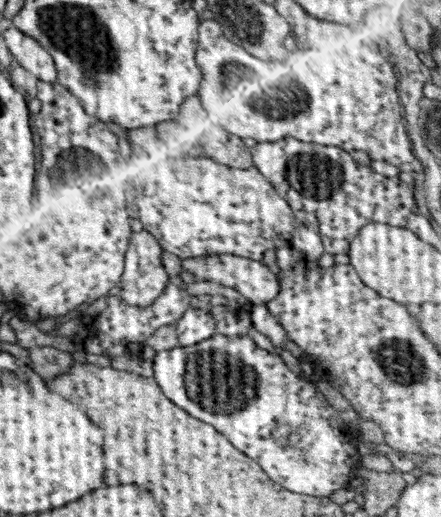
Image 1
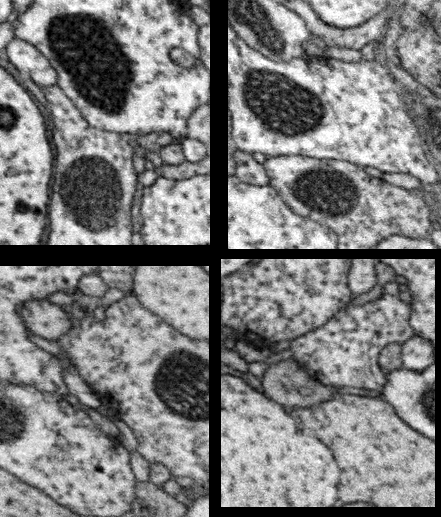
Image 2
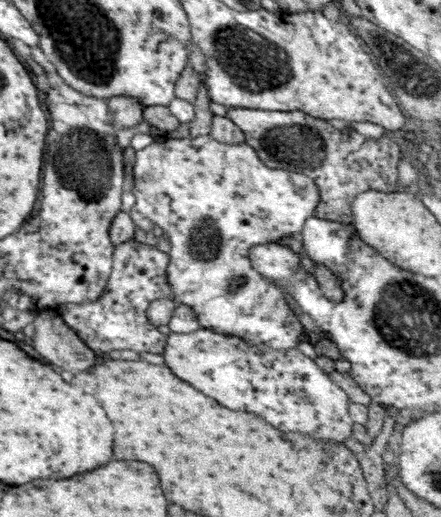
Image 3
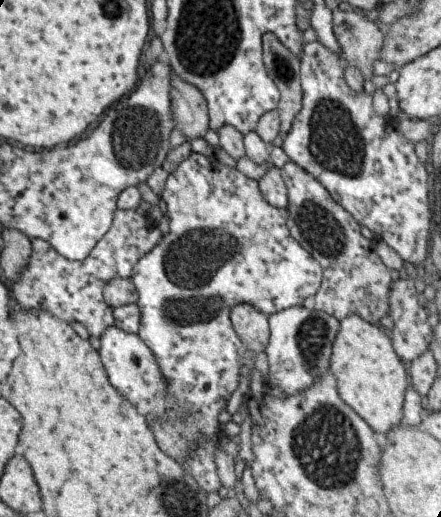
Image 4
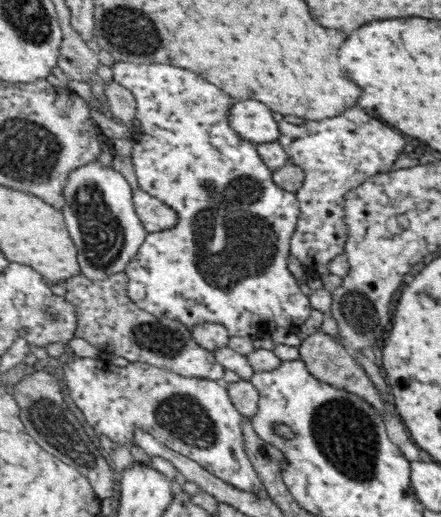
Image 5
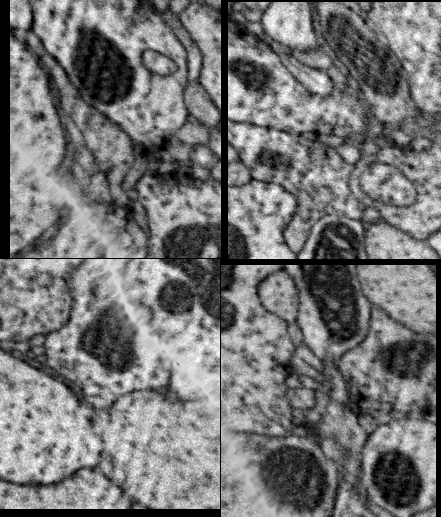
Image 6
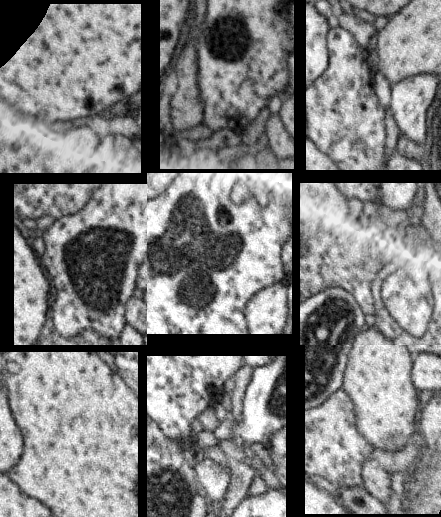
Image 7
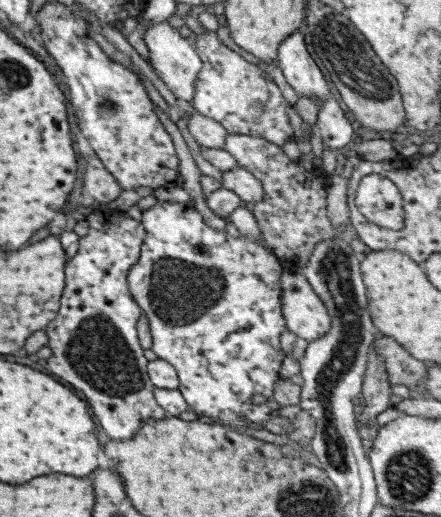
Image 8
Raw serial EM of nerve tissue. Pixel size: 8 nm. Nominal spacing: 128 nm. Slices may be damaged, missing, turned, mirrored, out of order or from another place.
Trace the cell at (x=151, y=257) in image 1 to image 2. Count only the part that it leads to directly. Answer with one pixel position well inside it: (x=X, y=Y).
(x=361, y=276)

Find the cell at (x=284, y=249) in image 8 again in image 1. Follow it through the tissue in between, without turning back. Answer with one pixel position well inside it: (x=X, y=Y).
(x=344, y=196)

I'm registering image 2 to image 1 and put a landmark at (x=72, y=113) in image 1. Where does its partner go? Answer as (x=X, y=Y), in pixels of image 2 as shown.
(x=82, y=122)

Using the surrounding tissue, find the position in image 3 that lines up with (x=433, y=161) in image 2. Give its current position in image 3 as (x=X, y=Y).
(x=405, y=109)

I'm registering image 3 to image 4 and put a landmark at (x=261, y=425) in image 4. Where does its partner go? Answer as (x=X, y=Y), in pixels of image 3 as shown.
(x=349, y=340)

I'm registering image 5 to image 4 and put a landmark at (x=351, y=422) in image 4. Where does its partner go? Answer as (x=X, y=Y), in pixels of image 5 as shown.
(x=24, y=188)

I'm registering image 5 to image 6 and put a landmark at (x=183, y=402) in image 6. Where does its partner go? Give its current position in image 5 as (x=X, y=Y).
(x=261, y=102)

